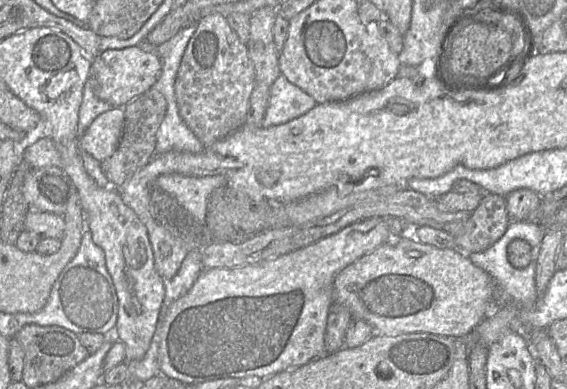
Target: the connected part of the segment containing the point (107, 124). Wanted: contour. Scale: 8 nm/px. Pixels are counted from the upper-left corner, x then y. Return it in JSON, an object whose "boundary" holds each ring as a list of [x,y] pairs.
{"boundary":[[[124,107],[113,108],[99,115],[78,138],[81,153],[99,162],[109,158],[117,149],[124,125]]]}

